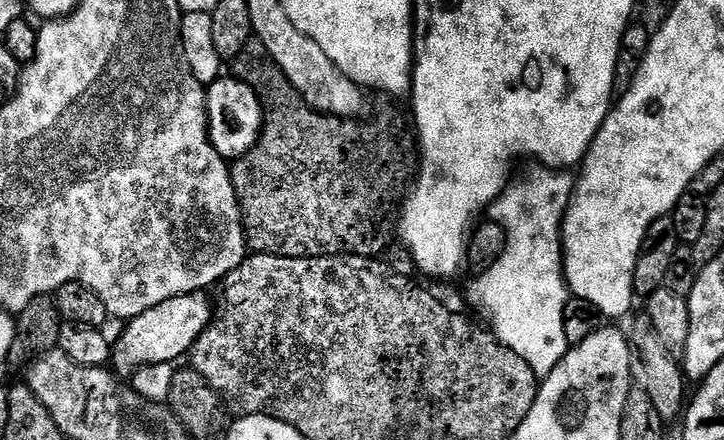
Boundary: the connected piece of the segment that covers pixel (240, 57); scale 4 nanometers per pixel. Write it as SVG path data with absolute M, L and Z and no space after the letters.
M255 38L248 40L246 46L242 46L242 54L238 54L235 60L231 61L230 68L232 68L231 75L235 79L246 82L255 90L256 97L260 100L260 108L264 112L264 124L260 128L260 136L256 139L255 146L235 161L230 168L232 185L234 186L236 200L239 202L245 247L251 253L277 258L379 257L382 254L380 252L391 242L394 236L398 224L398 206L407 194L418 170L416 142L411 132L405 128L404 120L399 112L394 108L382 110L373 118L371 123L366 122L364 124L356 124L360 122L352 118L341 118L329 116L326 112L315 112L313 108L305 104L304 99L298 94L298 90L294 90L290 78L286 78L286 74L282 74L279 66L269 58L266 46L262 46L262 42Z

